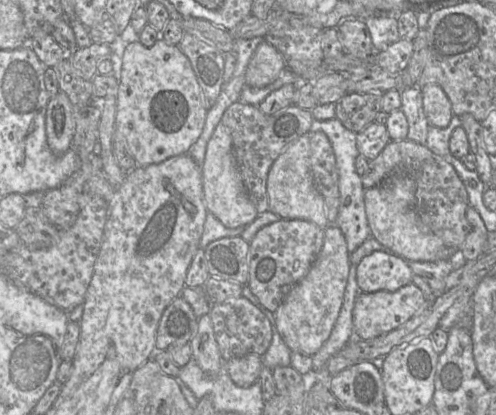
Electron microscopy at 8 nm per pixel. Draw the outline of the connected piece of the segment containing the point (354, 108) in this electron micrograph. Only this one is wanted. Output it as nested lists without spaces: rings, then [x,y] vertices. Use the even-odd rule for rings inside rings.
[[[384,92],[347,93],[335,103],[336,118],[349,130],[359,133],[370,123],[375,121],[379,111],[382,111],[382,94]]]

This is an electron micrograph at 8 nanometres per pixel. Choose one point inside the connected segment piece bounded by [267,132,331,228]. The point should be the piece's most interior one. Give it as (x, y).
(292, 193)

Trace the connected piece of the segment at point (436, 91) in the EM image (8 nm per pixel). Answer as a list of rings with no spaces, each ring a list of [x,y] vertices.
[[[428,84],[421,89],[423,108],[430,125],[445,128],[453,116],[451,102],[441,86]]]

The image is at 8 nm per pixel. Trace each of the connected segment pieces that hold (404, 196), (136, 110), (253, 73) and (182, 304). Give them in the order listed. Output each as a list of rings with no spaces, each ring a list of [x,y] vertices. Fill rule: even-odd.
[[[390,175],[377,186],[365,190],[365,211],[370,227],[371,236],[387,247],[390,252],[407,261],[437,261],[448,260],[454,254],[459,254],[455,249],[444,244],[441,238],[432,233],[418,219],[415,211],[416,182],[411,175]]]
[[[160,38],[151,48],[145,47],[139,41],[125,46],[117,90],[115,132],[119,132],[126,139],[136,166],[158,164],[187,154],[202,133],[206,115],[201,88],[189,59],[178,45],[168,45]]]
[[[263,40],[255,49],[245,72],[245,85],[263,88],[273,83],[286,68],[283,55]]]
[[[176,297],[164,310],[156,334],[156,350],[166,350],[170,345],[184,345],[198,331],[198,317],[189,303]]]

